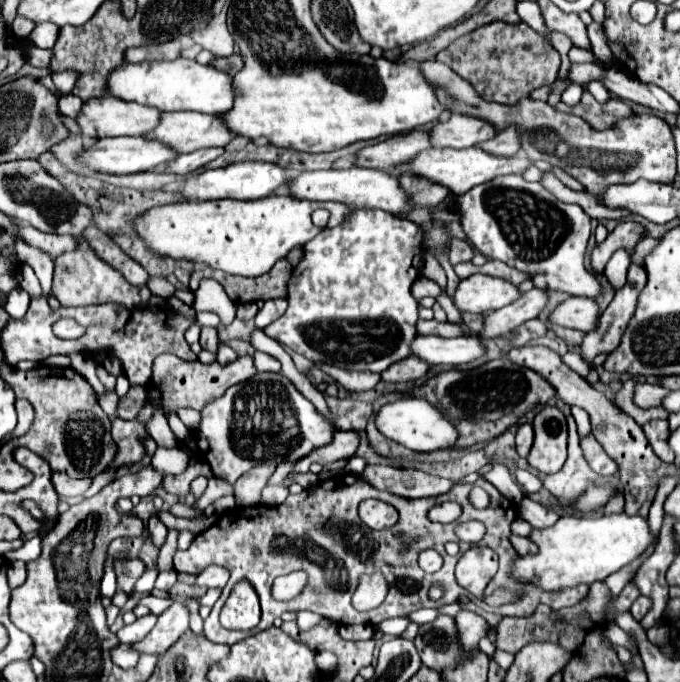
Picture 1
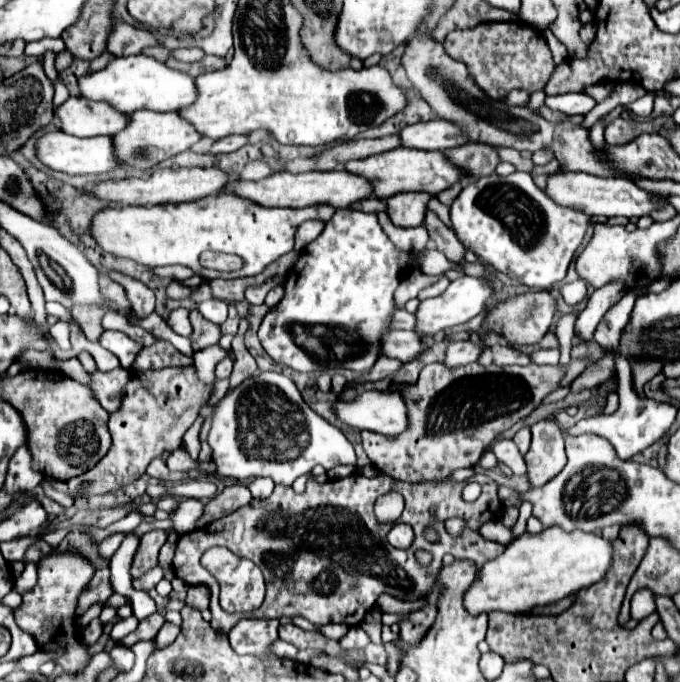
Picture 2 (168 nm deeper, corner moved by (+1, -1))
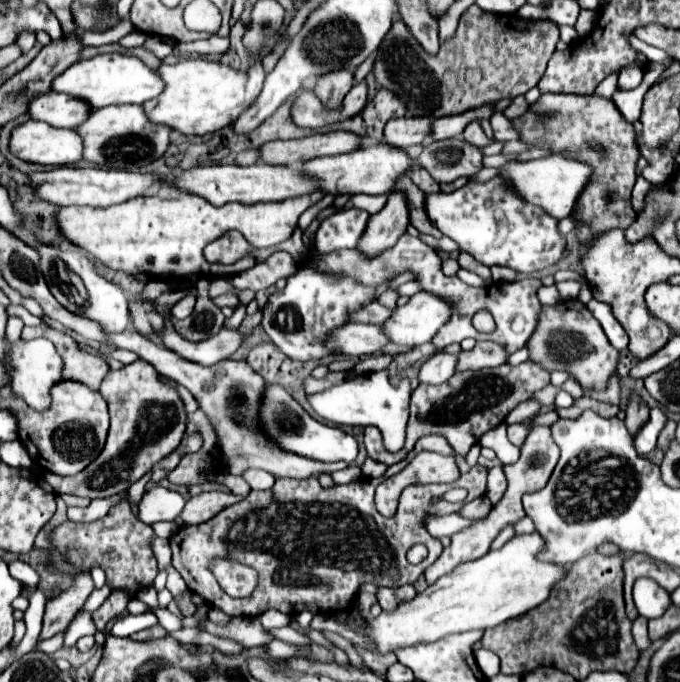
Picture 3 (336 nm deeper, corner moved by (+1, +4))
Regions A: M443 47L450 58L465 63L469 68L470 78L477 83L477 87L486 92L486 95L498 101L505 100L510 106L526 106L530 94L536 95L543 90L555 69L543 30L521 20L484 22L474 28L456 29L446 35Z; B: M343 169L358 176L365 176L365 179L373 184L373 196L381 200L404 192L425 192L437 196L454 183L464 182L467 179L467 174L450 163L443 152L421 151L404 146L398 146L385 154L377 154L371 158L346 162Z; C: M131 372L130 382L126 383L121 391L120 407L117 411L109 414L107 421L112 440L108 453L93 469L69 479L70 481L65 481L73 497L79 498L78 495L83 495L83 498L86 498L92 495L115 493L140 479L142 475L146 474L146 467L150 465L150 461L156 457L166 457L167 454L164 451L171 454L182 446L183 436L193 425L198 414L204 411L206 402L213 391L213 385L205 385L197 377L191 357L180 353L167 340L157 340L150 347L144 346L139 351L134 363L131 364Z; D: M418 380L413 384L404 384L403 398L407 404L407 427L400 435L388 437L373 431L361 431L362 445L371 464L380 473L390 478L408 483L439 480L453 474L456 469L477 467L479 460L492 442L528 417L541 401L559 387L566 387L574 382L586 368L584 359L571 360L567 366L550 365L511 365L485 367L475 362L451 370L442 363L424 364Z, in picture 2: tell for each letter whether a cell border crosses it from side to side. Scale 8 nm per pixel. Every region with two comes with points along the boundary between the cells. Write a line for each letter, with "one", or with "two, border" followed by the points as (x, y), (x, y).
A: two, border (529, 94), (523, 89), (513, 89), (505, 99)
B: one
C: two, border (192, 366), (165, 366), (162, 368), (135, 370), (132, 373)
D: one

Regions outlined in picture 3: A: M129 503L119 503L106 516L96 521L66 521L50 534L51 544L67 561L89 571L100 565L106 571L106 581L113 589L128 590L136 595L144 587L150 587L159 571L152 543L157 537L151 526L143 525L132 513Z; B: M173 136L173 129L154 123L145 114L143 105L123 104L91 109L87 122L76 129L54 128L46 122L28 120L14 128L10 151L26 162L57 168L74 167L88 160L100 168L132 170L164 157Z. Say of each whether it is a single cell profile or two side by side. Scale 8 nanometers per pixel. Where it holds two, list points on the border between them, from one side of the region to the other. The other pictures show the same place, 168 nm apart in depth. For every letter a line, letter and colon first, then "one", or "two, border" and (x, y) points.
A: one
B: two, border (74, 130), (80, 135), (84, 143), (84, 159)

